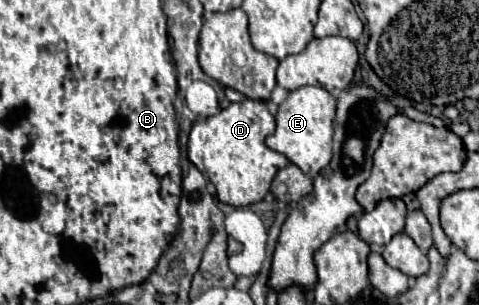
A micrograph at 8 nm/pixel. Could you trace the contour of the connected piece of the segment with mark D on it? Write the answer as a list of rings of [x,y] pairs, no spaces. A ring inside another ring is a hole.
[[[265,101],[231,103],[217,115],[195,121],[189,133],[189,159],[215,185],[221,203],[245,207],[261,201],[271,187],[279,169],[289,165],[289,159],[265,145],[265,137],[275,131],[275,117],[269,113]]]

